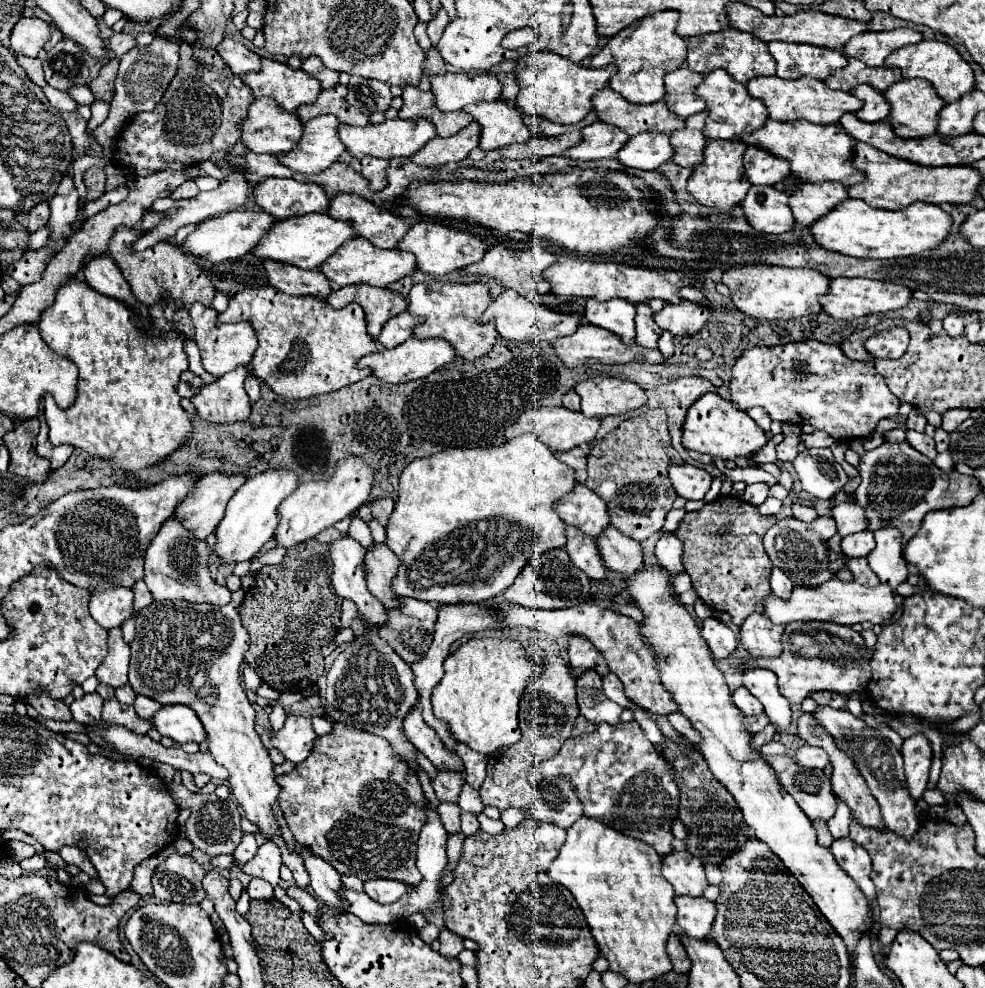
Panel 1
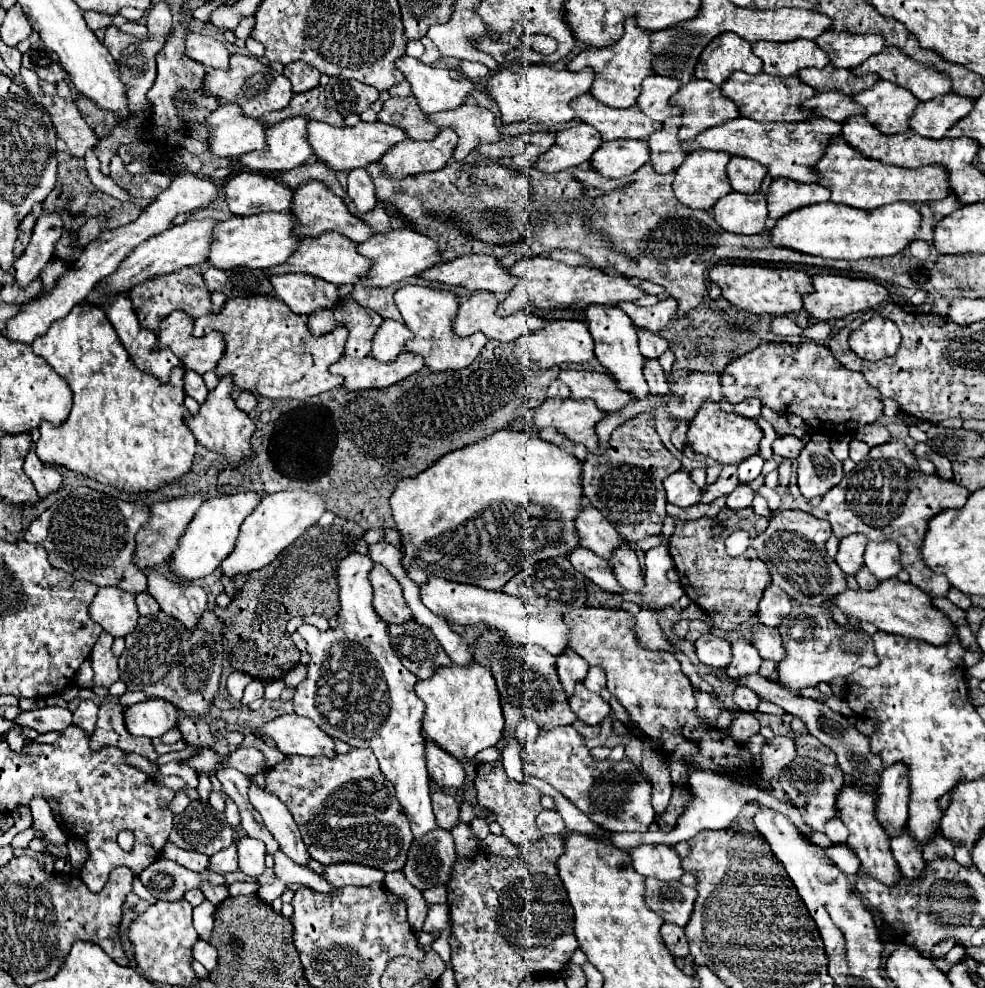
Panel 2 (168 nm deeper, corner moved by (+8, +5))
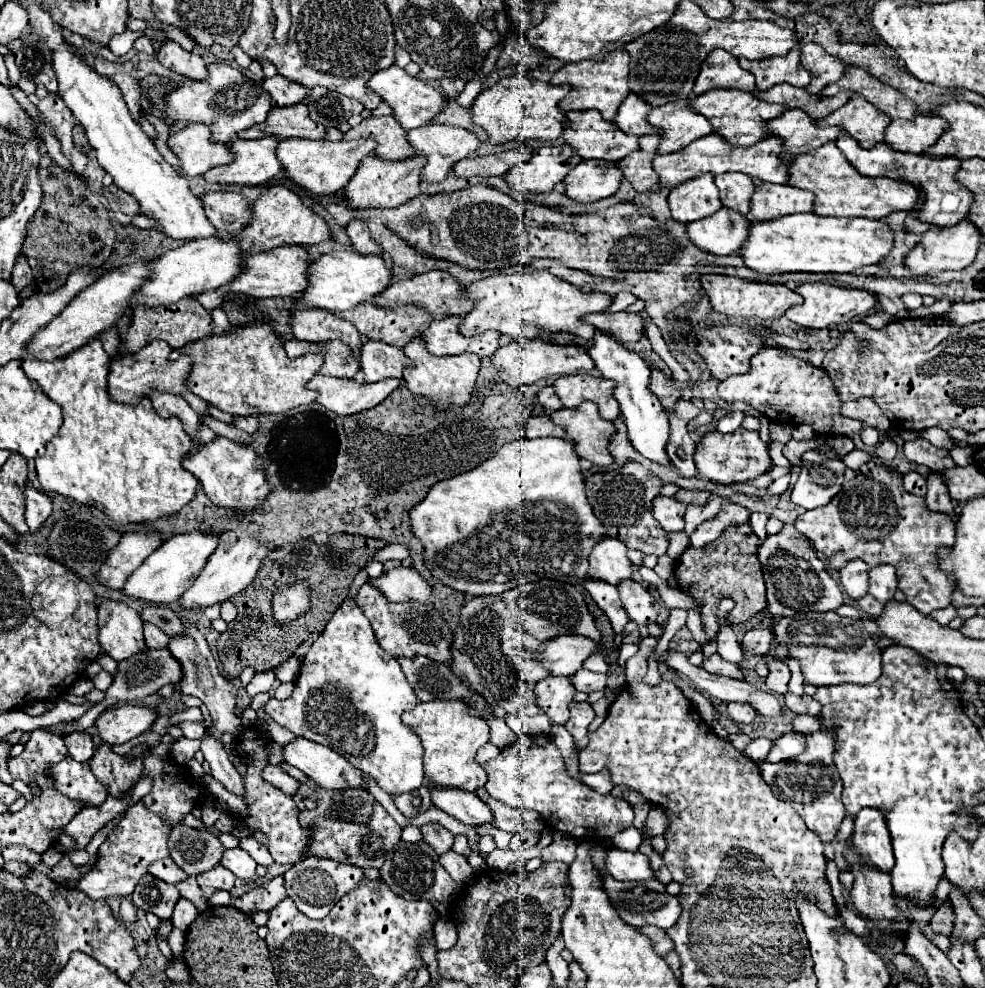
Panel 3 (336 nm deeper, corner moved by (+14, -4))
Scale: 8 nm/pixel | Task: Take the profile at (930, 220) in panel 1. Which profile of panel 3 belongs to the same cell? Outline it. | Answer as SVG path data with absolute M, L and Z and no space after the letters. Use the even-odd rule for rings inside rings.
M790 214L766 222L750 222L748 238L740 248L744 266L764 276L784 272L850 274L862 266L878 264L892 250L892 230L882 220L822 218L816 214Z

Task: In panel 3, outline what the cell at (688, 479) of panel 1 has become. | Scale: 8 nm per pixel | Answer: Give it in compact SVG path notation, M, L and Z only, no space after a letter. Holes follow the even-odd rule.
M654 498L652 512L654 512L654 518L660 522L664 532L684 530L686 506L676 502L674 498Z

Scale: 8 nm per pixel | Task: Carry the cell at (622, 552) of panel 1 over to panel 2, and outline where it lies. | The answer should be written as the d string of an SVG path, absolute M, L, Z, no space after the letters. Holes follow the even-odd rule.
M624 543L622 547L616 547L610 563L612 563L612 571L618 579L618 583L628 591L638 593L640 587L642 587L642 569L640 569L634 547L630 547L630 543Z

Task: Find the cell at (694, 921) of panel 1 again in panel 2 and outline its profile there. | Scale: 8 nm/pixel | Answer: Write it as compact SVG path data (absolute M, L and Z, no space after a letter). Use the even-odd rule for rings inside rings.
M646 879L646 903L668 923L686 927L696 905L696 889L682 883Z

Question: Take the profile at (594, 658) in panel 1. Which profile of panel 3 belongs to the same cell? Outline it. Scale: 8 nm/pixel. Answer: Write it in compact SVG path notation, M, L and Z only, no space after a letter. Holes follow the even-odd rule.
M548 676L536 686L536 702L552 724L568 722L568 704L574 700L574 686L566 676Z

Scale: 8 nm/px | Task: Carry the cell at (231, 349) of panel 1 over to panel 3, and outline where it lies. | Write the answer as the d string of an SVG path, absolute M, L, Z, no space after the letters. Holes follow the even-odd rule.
M158 340L154 344L148 344L146 348L142 348L142 352L134 356L124 354L124 356L114 358L110 364L110 372L108 372L110 400L120 402L120 404L138 404L140 400L148 398L152 392L170 392L170 394L183 396L198 415L210 415L207 403L190 392L187 386L182 386L182 376L186 376L186 368L190 368L190 364L186 364L184 356L182 360L168 362L170 352L172 348L168 344L162 344L162 340Z

